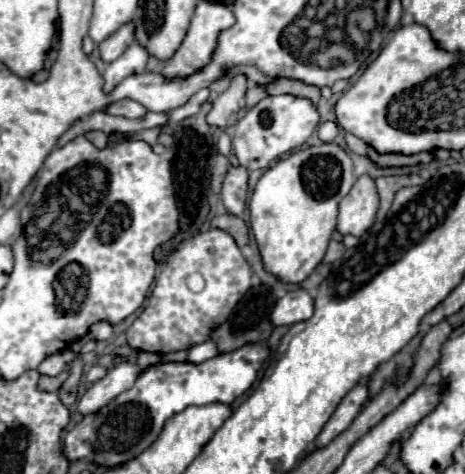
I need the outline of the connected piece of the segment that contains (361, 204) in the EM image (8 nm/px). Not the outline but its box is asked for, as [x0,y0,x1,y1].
[336,175,378,237]

